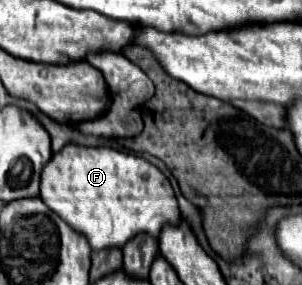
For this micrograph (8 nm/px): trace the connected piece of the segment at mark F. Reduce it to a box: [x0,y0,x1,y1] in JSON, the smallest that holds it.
[40,142,180,250]

